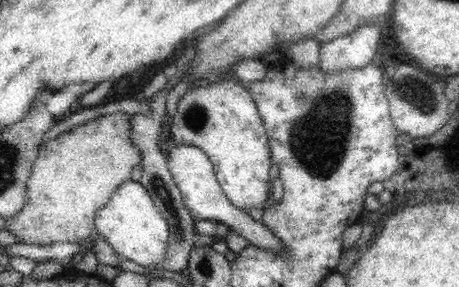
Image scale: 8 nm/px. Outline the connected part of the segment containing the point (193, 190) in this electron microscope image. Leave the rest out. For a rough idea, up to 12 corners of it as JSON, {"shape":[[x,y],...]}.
{"shape":[[202,150],[167,157],[192,221],[214,221],[254,246],[282,252],[262,222],[222,193]]}

